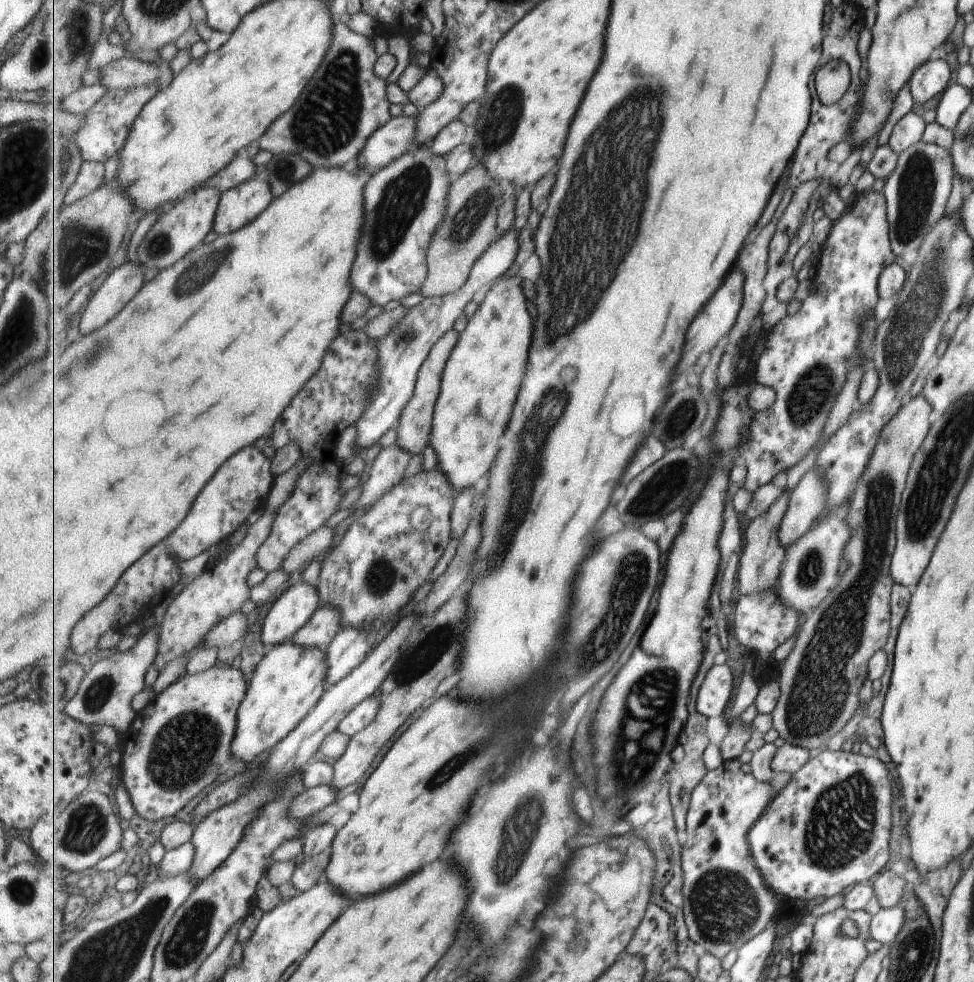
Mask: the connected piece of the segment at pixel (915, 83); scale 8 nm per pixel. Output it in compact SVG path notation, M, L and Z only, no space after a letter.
M930 58L911 76L910 92L913 100L928 102L942 94L952 82L951 76L951 66L944 59Z

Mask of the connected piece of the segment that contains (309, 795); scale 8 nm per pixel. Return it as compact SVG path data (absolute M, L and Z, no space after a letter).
M322 785L309 788L300 795L291 808L291 817L305 819L316 816L330 804L334 804L338 798L338 789L334 785Z

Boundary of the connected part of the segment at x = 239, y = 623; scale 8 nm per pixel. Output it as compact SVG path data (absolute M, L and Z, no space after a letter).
M242 612L234 613L210 631L203 648L214 647L220 649L232 646L240 638L246 638L249 630L248 615L245 616Z

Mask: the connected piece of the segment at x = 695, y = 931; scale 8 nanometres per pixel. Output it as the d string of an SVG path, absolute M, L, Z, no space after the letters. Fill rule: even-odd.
M739 759L710 771L693 792L684 847L685 917L694 941L719 959L764 932L782 904L782 896L768 886L751 843L751 830L776 796L770 781L760 782L750 763Z

